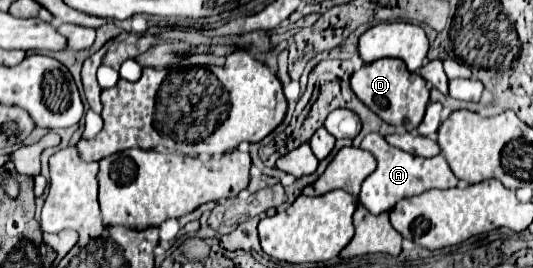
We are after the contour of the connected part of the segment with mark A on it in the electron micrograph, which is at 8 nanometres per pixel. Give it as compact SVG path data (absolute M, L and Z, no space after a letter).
M378 132L366 134L360 148L368 150L378 160L378 168L362 182L362 192L358 198L358 202L364 204L372 214L390 212L396 206L396 202L400 202L402 198L418 196L432 188L454 188L458 184L458 178L450 170L444 154L438 154L434 158L422 158L422 156L408 154L404 150L390 146L384 140L384 136L380 136Z

